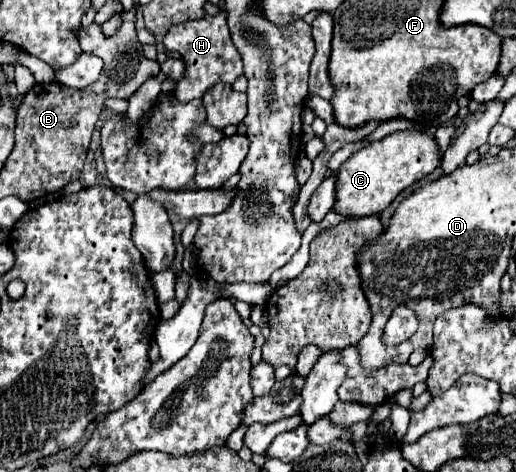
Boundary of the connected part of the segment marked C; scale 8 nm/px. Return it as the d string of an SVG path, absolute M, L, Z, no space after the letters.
M419 130L393 132L371 146L355 152L337 170L337 202L335 210L345 216L371 216L381 214L399 192L411 184L427 178L441 162L441 150L437 140Z

